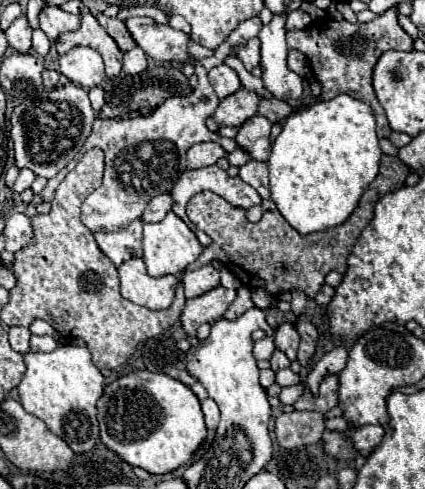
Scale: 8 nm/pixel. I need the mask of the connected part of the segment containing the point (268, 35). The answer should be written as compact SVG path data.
M274 16L270 24L260 30L260 68L264 88L280 100L302 98L302 78L286 66L286 40L284 40L284 16Z

